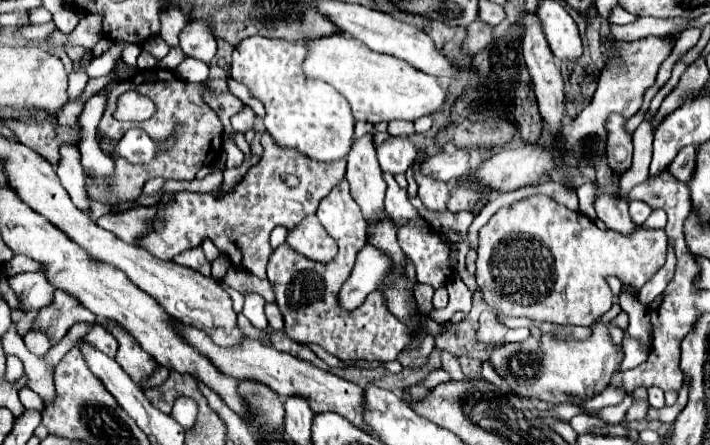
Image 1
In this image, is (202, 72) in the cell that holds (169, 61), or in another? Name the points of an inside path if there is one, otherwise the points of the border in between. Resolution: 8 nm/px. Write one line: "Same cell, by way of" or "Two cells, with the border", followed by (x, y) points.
Two cells, with the border (175, 70), (177, 66), (179, 66), (179, 64), (181, 64), (181, 62), (183, 62), (183, 60), (185, 60), (185, 58), (187, 57)

